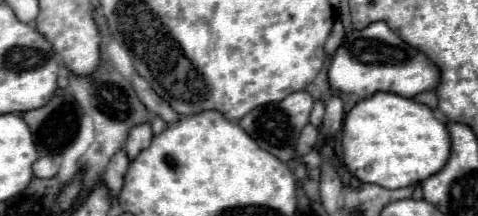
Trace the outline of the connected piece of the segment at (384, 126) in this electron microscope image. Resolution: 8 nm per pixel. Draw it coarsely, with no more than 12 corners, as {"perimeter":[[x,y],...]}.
{"perimeter":[[391,92],[345,118],[343,160],[361,182],[403,188],[437,174],[451,136]]}

